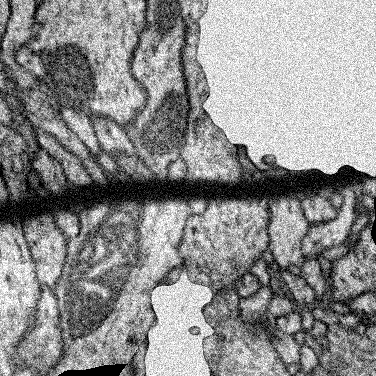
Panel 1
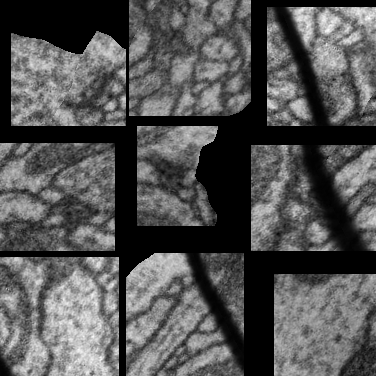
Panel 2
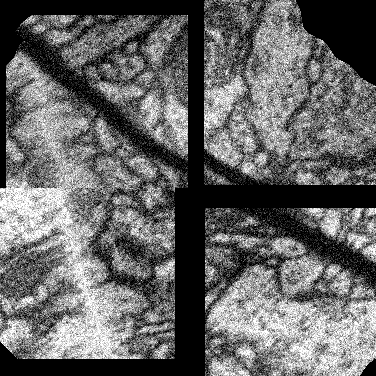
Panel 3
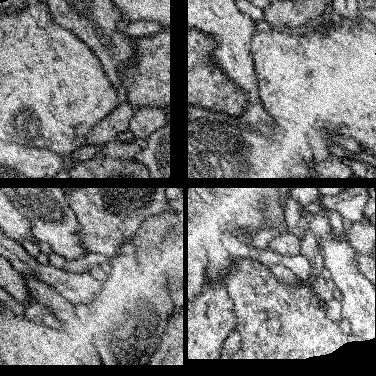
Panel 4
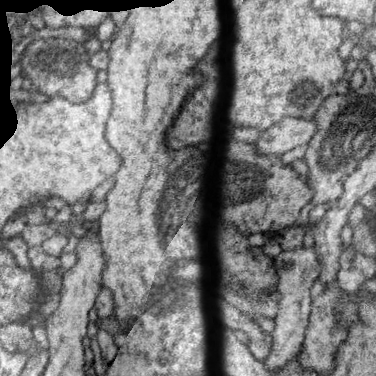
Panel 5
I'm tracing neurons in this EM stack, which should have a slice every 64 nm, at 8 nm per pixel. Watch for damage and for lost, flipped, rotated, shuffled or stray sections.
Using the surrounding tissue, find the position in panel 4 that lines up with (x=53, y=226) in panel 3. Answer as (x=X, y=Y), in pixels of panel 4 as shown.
(x=81, y=49)

